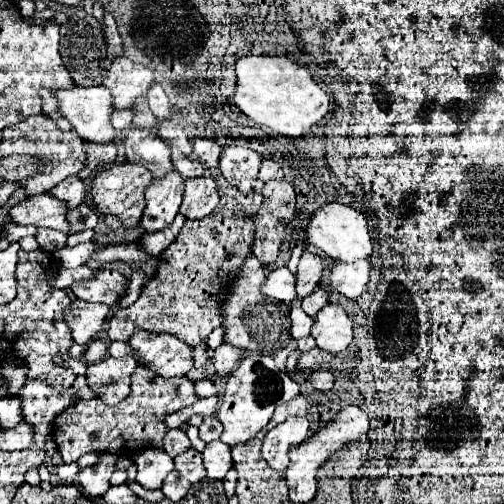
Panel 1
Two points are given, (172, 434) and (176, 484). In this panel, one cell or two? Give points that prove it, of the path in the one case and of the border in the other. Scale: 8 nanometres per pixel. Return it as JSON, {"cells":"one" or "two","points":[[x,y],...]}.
{"cells":"two","points":[[174,458],[177,457],[177,455],[180,455],[182,452],[192,449]]}

